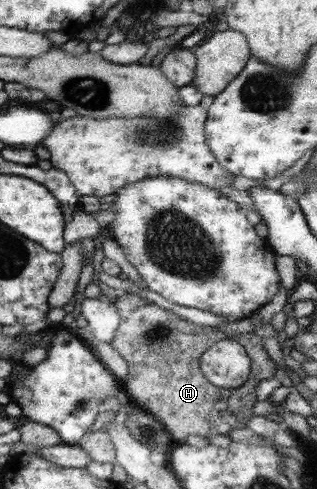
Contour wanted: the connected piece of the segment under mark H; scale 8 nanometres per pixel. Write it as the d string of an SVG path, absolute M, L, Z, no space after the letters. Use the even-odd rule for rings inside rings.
M120 293L118 298L116 299L116 308L119 310L121 314L121 323L110 342L110 345L114 348L114 350L118 351L120 356L128 362L129 368L129 379L128 383L130 387L125 392L125 398L129 403L138 405L138 407L142 407L143 411L146 411L148 414L154 415L154 418L164 426L164 429L174 437L174 439L186 439L189 435L197 435L200 437L207 438L208 436L216 436L216 435L228 435L232 430L242 429L245 427L247 421L249 421L250 417L254 417L253 410L251 409L254 406L254 401L256 401L256 395L254 395L254 391L256 391L256 383L258 381L262 381L262 379L270 379L272 375L274 375L274 365L272 365L272 361L270 361L270 357L268 357L268 353L264 351L264 347L262 347L262 341L260 341L260 336L254 335L254 332L242 333L242 334L234 334L232 337L228 337L228 334L222 332L216 327L204 326L201 324L196 324L194 322L190 322L186 320L186 318L182 318L171 310L166 310L164 308L159 307L158 305L148 302L148 299L141 297L139 294L128 294L128 293ZM232 339L234 341L238 341L239 345L245 347L251 361L252 361L252 375L249 377L249 380L246 381L245 385L242 385L242 388L239 389L228 389L224 390L221 386L213 385L212 382L209 381L208 378L202 374L201 371L201 357L208 351L210 348L213 348L214 344L217 344L217 341Z

